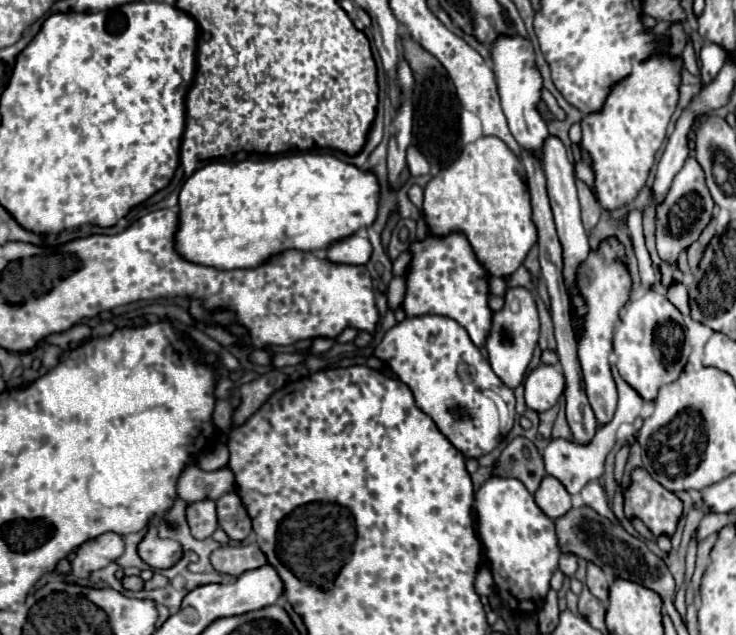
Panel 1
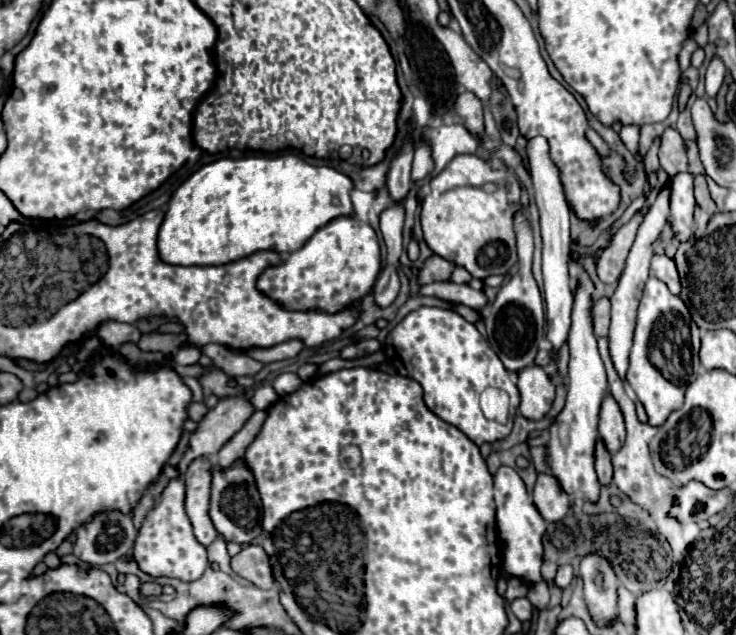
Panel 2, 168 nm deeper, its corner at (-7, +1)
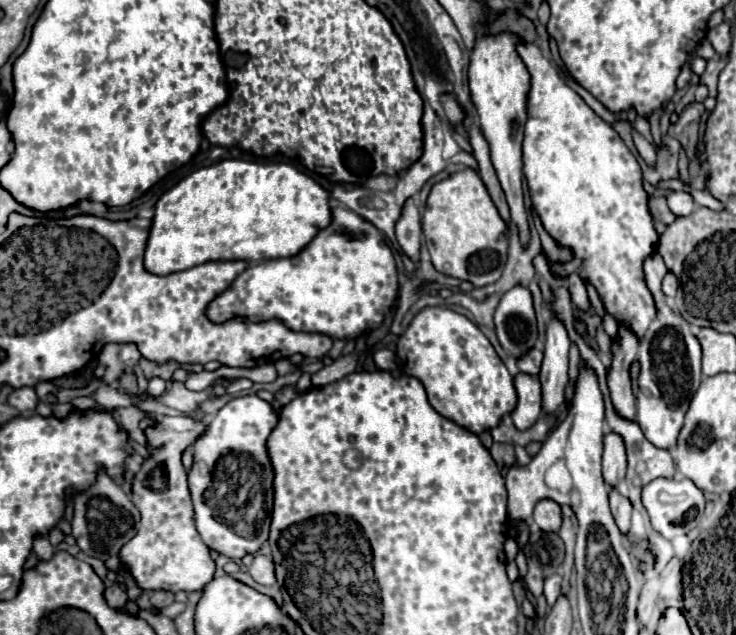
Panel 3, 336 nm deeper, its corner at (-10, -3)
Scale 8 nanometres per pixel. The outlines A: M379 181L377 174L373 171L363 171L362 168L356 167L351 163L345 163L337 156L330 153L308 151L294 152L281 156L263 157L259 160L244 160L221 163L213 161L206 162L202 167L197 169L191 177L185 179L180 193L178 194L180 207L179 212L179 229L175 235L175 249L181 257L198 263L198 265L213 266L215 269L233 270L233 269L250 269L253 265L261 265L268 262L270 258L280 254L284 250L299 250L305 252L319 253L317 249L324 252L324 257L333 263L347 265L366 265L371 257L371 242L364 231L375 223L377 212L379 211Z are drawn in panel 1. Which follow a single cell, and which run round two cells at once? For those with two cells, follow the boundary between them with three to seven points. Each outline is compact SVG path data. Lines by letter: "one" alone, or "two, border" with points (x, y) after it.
A: two, border (363, 232), (358, 231), (337, 240), (323, 251)

